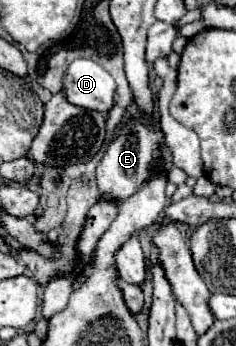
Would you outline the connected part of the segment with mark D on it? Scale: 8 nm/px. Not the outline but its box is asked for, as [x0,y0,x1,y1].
[64,59,114,113]

